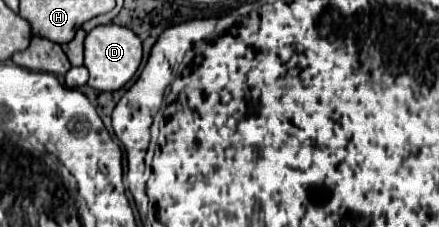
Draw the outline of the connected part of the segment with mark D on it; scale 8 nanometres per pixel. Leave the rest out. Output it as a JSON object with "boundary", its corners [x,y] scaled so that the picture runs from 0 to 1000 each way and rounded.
{"boundary":[[[246,106],[246,115],[219,115],[200,141],[191,176],[191,291],[205,317],[200,379],[219,396],[269,396],[278,388],[314,308],[323,273],[323,185],[319,167],[269,106]]]}

